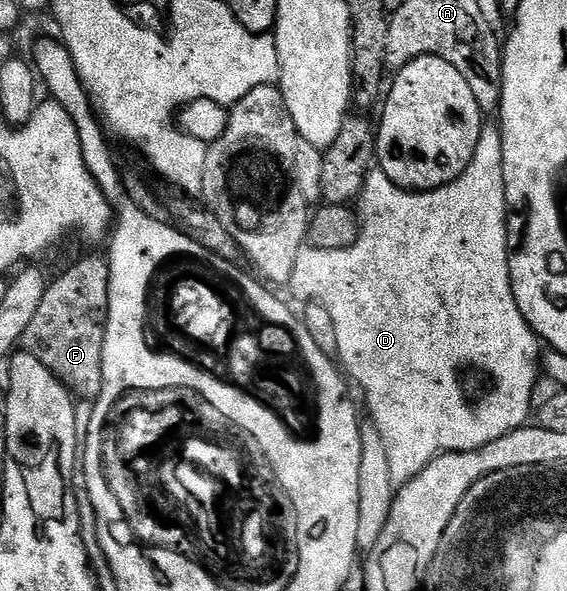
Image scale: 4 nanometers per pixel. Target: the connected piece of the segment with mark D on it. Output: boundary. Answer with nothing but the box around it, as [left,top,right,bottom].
[289,123,541,487]

